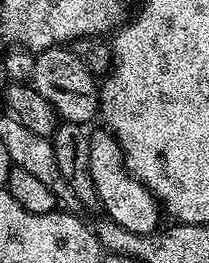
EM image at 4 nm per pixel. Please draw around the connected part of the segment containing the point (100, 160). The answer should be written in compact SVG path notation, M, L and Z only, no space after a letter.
M108 130L93 132L89 138L91 146L91 182L95 182L97 191L97 204L102 208L104 215L110 220L119 222L126 230L135 234L147 234L158 231L162 223L163 208L153 191L143 182L133 177L133 173L125 166L125 156L121 153L121 147L117 145L117 137Z

